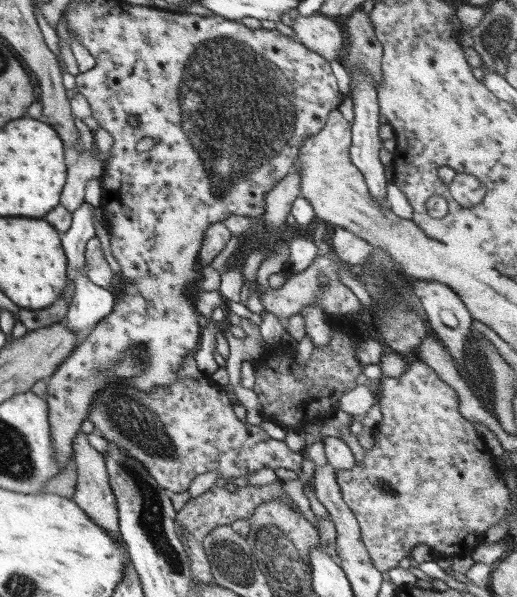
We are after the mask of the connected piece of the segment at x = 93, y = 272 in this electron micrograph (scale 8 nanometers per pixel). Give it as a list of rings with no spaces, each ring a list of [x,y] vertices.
[[[98,236],[91,237],[85,246],[85,259],[87,267],[84,274],[95,284],[103,289],[112,290],[112,286],[117,280],[117,276],[113,273],[103,251]]]

